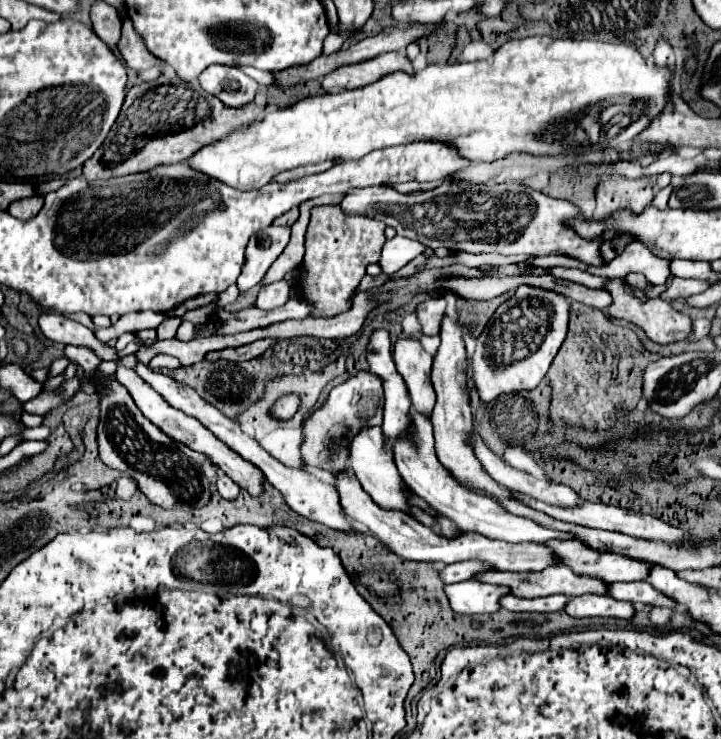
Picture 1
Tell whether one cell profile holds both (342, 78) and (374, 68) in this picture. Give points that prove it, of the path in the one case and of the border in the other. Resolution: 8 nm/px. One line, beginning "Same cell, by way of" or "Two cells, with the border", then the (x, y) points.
Same cell, by way of (356, 73)

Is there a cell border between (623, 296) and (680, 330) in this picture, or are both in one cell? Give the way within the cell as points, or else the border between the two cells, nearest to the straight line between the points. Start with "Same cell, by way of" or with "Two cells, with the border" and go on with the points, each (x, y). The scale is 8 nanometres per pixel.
Same cell, by way of (655, 328)

